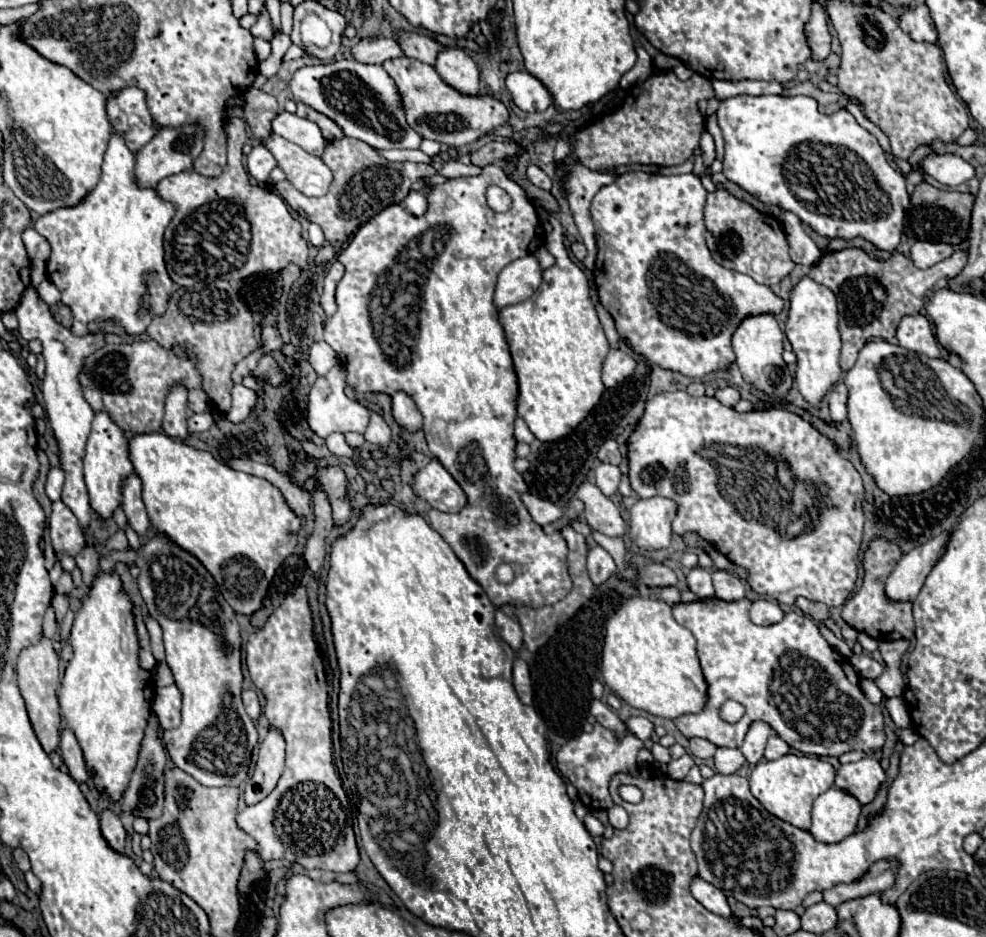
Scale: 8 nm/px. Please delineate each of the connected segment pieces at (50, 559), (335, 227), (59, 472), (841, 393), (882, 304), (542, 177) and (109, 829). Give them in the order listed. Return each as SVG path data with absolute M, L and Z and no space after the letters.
M45 527L43 541L45 541L45 549L43 549L43 553L45 553L45 567L51 571L51 569L53 569L53 565L55 565L55 561L57 561L57 557L55 557L55 549L53 549L53 545L51 545L49 529L47 529L47 527Z
M353 137L329 141L325 145L321 159L327 167L333 169L333 183L331 183L331 189L327 195L305 197L287 179L279 181L279 183L271 183L271 187L299 215L305 215L311 223L317 223L323 229L325 239L329 243L345 243L363 223L367 223L371 217L375 217L381 209L385 209L393 203L401 203L407 197L407 193L411 191L413 181L437 175L437 171L425 163L391 163L391 161L379 157L373 147L369 147L367 143L353 139Z
M59 465L51 467L49 477L47 477L47 485L45 485L45 493L51 501L61 499L61 489L63 489L63 481L65 481L65 473Z
M839 381L829 391L827 401L829 401L829 411L831 411L831 419L833 421L843 421L847 417L847 397L849 397L849 391L847 391L843 381Z
M843 249L825 253L825 257L811 267L809 277L821 285L827 285L837 295L839 305L839 331L843 339L841 367L849 371L855 365L857 353L871 337L881 337L891 341L895 329L907 313L921 313L925 297L931 297L935 291L943 289L951 277L959 275L967 263L967 249L955 251L949 259L929 267L925 271L917 269L911 259L903 253L893 251L887 261L877 261L869 257L863 249Z
M529 165L527 167L527 179L533 183L533 185L537 185L537 187L541 187L541 189L551 189L551 179L537 167L537 165Z
M109 807L101 811L101 831L103 831L103 837L107 839L107 843L115 851L119 851L119 853L125 851L125 837L127 837L125 827L123 827L119 815L115 811L111 811Z

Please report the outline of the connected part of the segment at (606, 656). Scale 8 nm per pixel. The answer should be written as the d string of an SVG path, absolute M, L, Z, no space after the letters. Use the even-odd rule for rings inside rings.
M631 597L607 621L601 673L605 685L635 709L663 719L701 713L707 703L707 681L697 659L695 637L673 617L671 605Z

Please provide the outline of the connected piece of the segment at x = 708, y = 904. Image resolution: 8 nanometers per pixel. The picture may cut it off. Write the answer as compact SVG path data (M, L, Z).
M695 877L693 885L691 885L691 893L707 911L711 911L719 917L725 917L725 919L733 919L731 917L733 911L721 889L715 889L713 885L707 885L707 881L703 881L701 877Z

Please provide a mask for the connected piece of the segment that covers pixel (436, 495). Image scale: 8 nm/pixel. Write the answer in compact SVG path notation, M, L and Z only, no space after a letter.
M433 459L423 471L415 475L415 493L421 495L433 509L445 513L459 513L467 505L467 495L451 473Z

